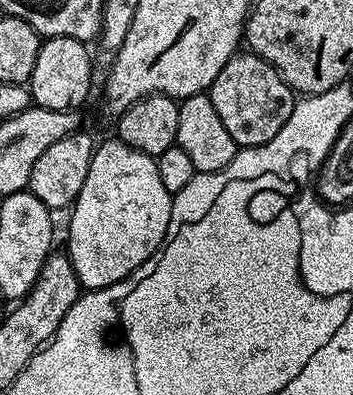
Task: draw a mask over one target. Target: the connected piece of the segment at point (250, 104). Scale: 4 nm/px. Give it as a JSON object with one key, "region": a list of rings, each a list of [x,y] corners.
{"region":[[[250,52],[236,53],[234,58],[217,72],[217,80],[213,80],[209,97],[213,100],[213,108],[217,108],[217,116],[225,124],[229,136],[233,136],[236,147],[260,146],[277,132],[281,132],[285,120],[293,112],[297,101],[290,86],[264,58]]]}

